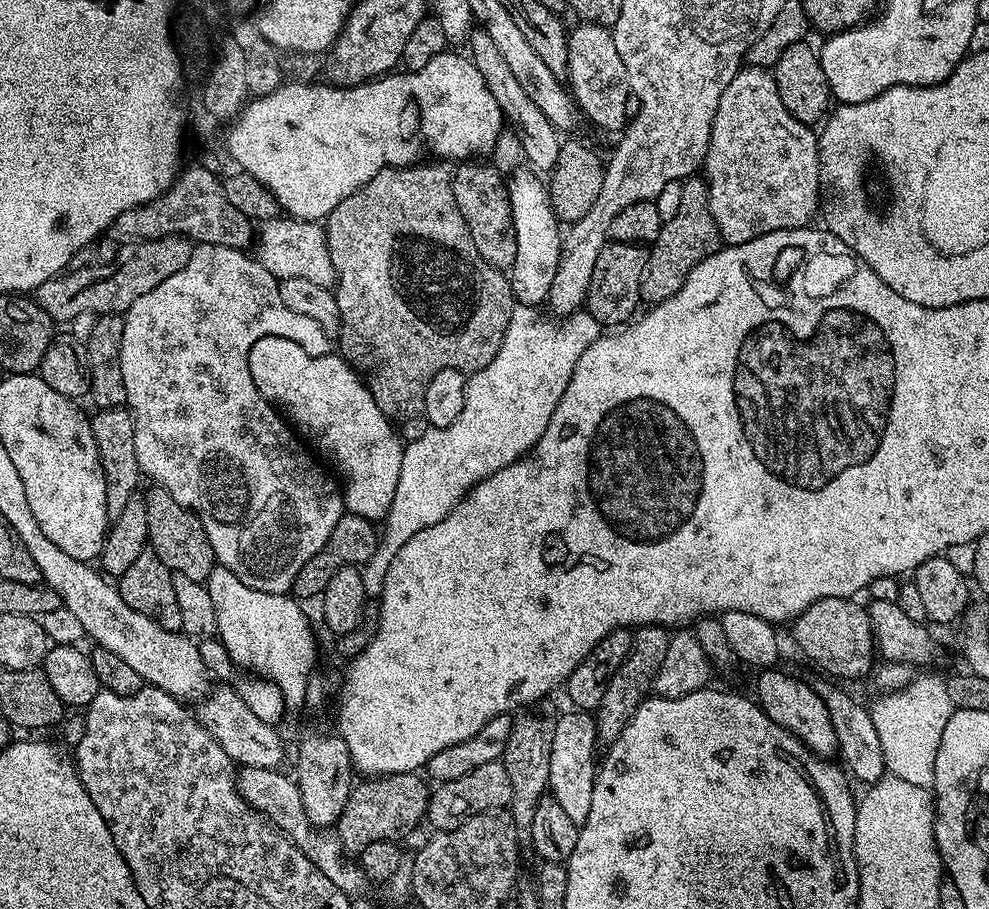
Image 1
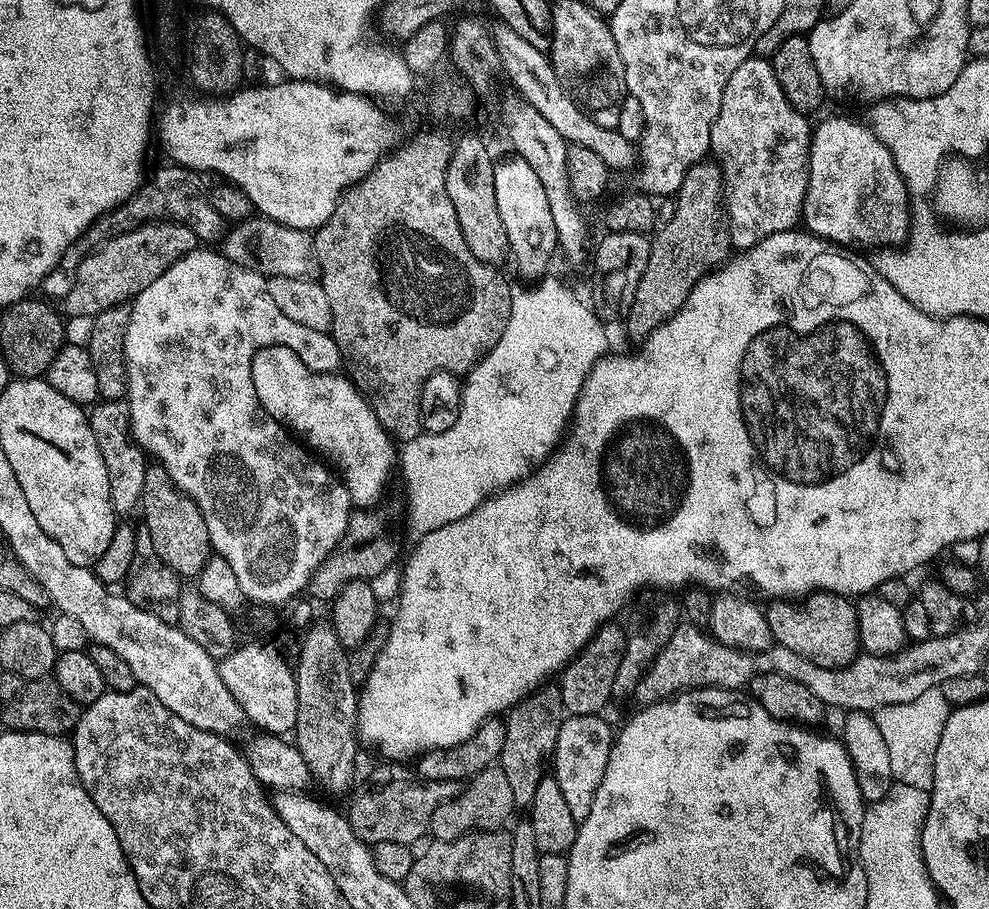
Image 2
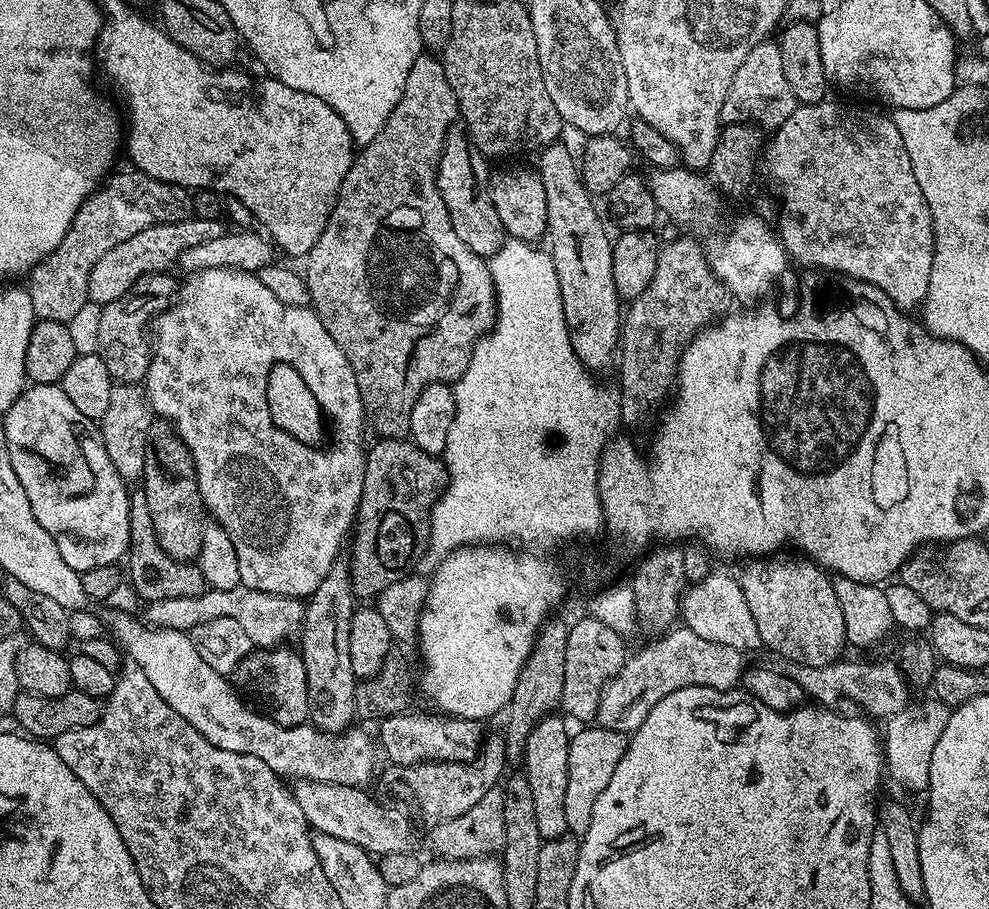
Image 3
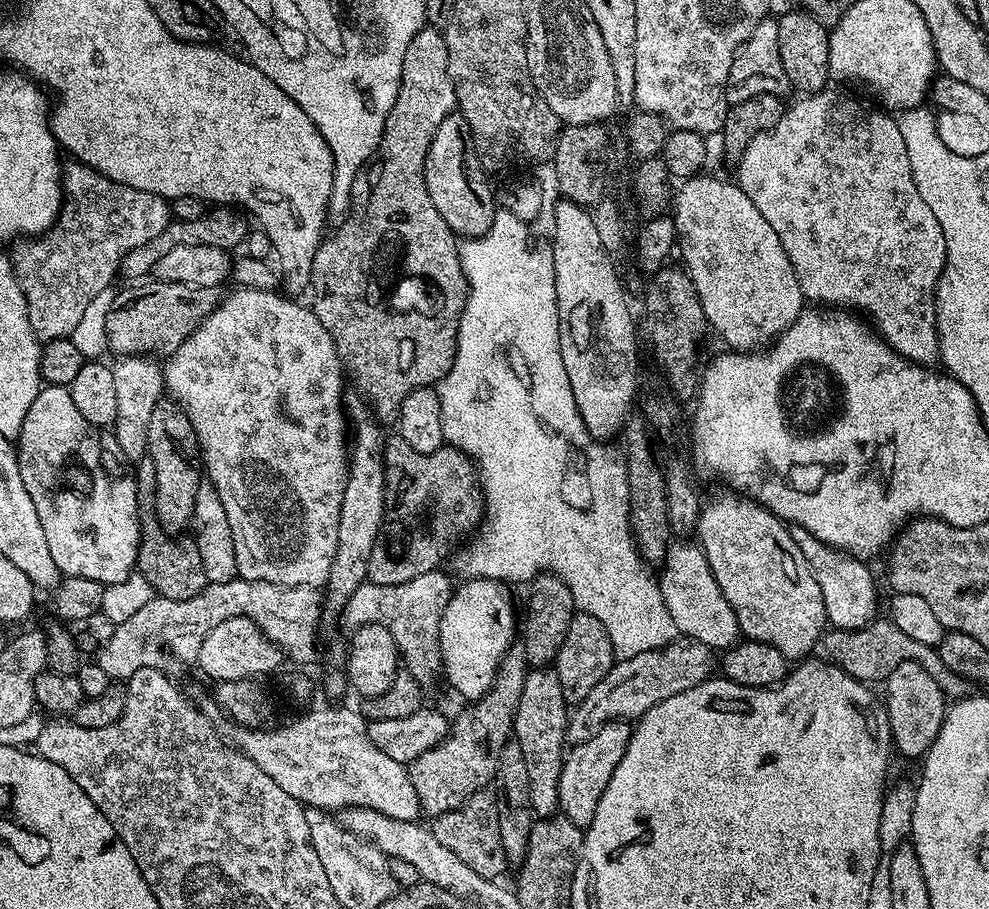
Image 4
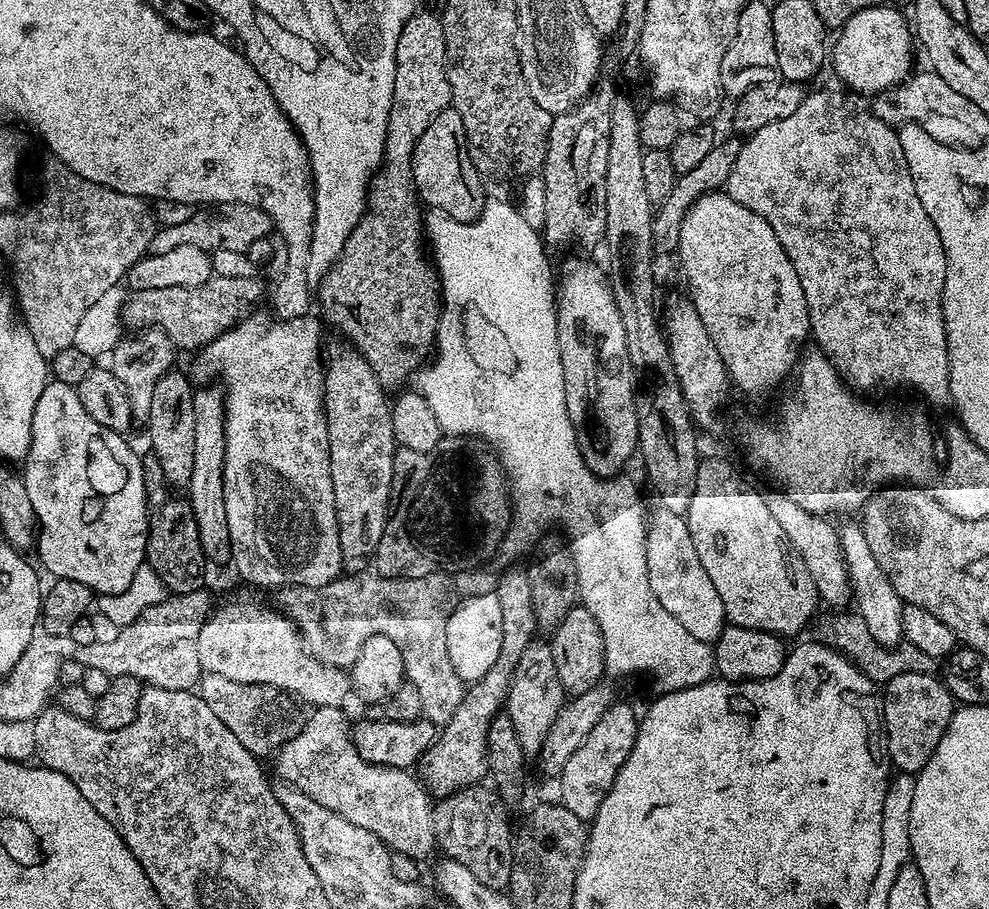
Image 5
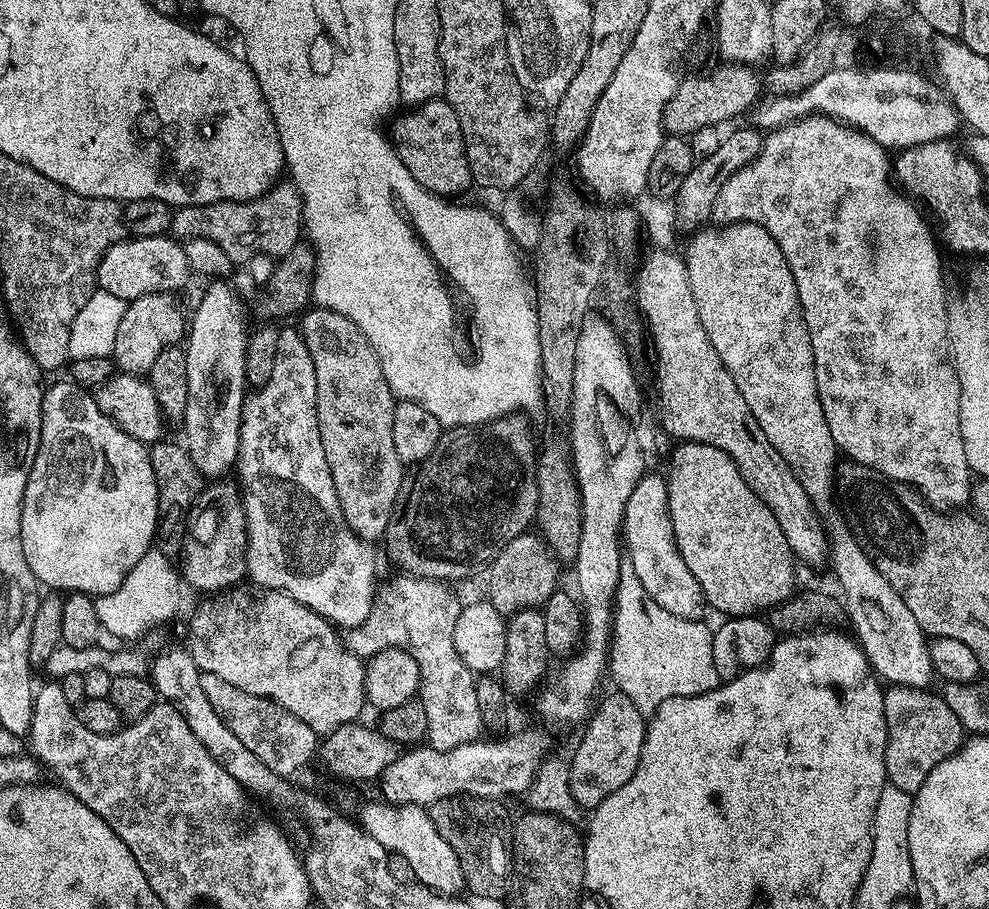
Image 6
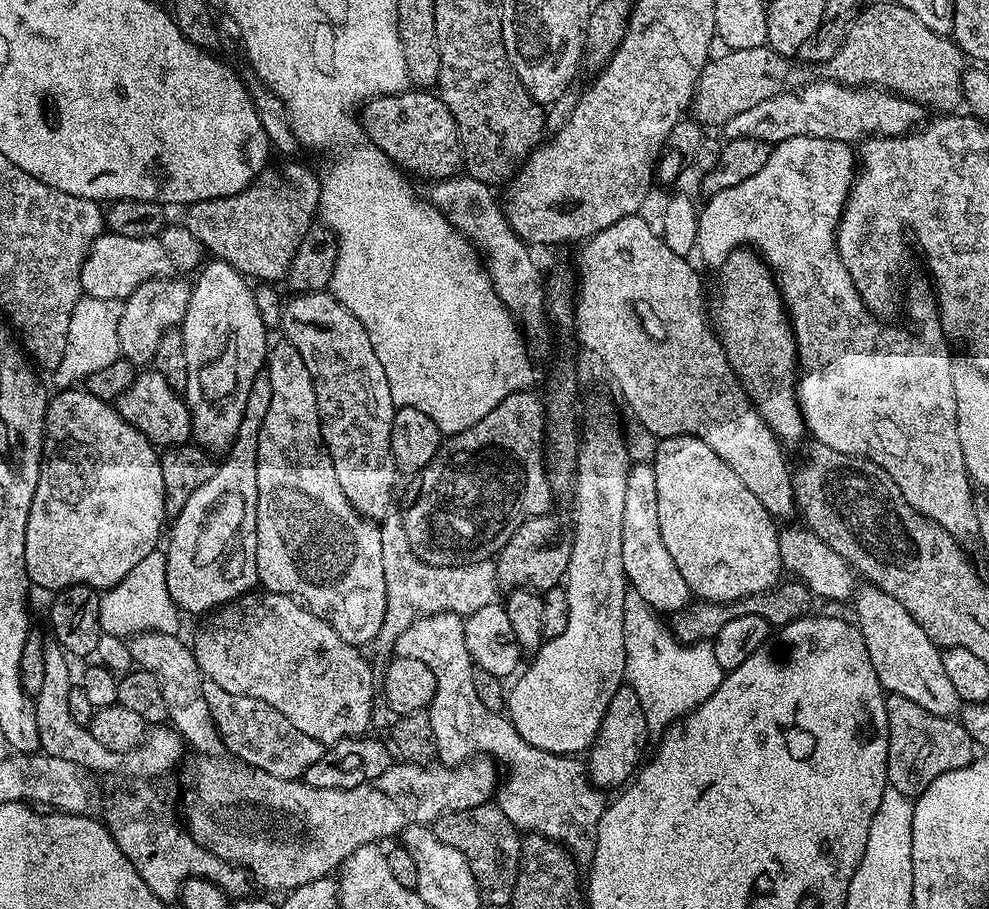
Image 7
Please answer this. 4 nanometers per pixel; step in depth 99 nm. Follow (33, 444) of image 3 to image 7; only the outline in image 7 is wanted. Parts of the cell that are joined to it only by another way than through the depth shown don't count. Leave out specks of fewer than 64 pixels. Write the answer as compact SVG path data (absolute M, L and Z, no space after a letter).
M79 387L66 388L55 393L48 401L46 418L44 419L44 457L40 460L40 473L38 486L34 490L34 502L30 502L30 518L26 518L26 570L29 581L40 588L59 590L69 588L75 584L85 584L97 590L113 588L146 554L157 551L162 533L166 528L166 513L164 510L164 487L162 486L162 466L160 465L160 452L147 440L141 432L130 422L126 422L107 400L94 398L87 390Z

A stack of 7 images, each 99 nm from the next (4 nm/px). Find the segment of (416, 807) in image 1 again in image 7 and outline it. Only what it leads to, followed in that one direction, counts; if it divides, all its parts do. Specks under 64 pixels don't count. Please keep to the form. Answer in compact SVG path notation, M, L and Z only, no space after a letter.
M555 514L531 516L514 534L510 542L495 557L496 579L504 590L513 588L530 588L547 590L555 588L567 577L570 550L572 549L572 532Z

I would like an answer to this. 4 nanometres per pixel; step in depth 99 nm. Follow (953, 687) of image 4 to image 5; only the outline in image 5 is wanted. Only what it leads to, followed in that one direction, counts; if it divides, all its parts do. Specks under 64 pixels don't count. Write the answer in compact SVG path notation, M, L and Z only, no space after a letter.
M836 610L828 615L832 616L822 617L823 615L821 615L815 621L815 639L827 644L829 648L835 648L836 651L841 652L859 672L866 674L866 678L870 678L873 684L883 686L887 684L890 678L894 678L903 672L935 673L937 671L938 661L930 658L930 654L918 650L918 646L904 642L895 650L886 650L884 645L878 643L872 637L859 612L855 610Z

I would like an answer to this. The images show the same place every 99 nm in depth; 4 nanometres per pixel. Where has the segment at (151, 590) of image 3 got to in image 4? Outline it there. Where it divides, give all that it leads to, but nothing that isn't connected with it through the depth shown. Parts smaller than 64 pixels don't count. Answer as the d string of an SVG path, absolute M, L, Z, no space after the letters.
M146 454L135 461L136 497L138 498L138 518L140 519L140 541L136 555L136 568L150 582L153 593L175 600L194 598L194 594L202 594L209 583L206 569L202 567L202 557L198 554L198 546L191 535L167 532L156 517L156 491L158 482L154 482L154 462Z

